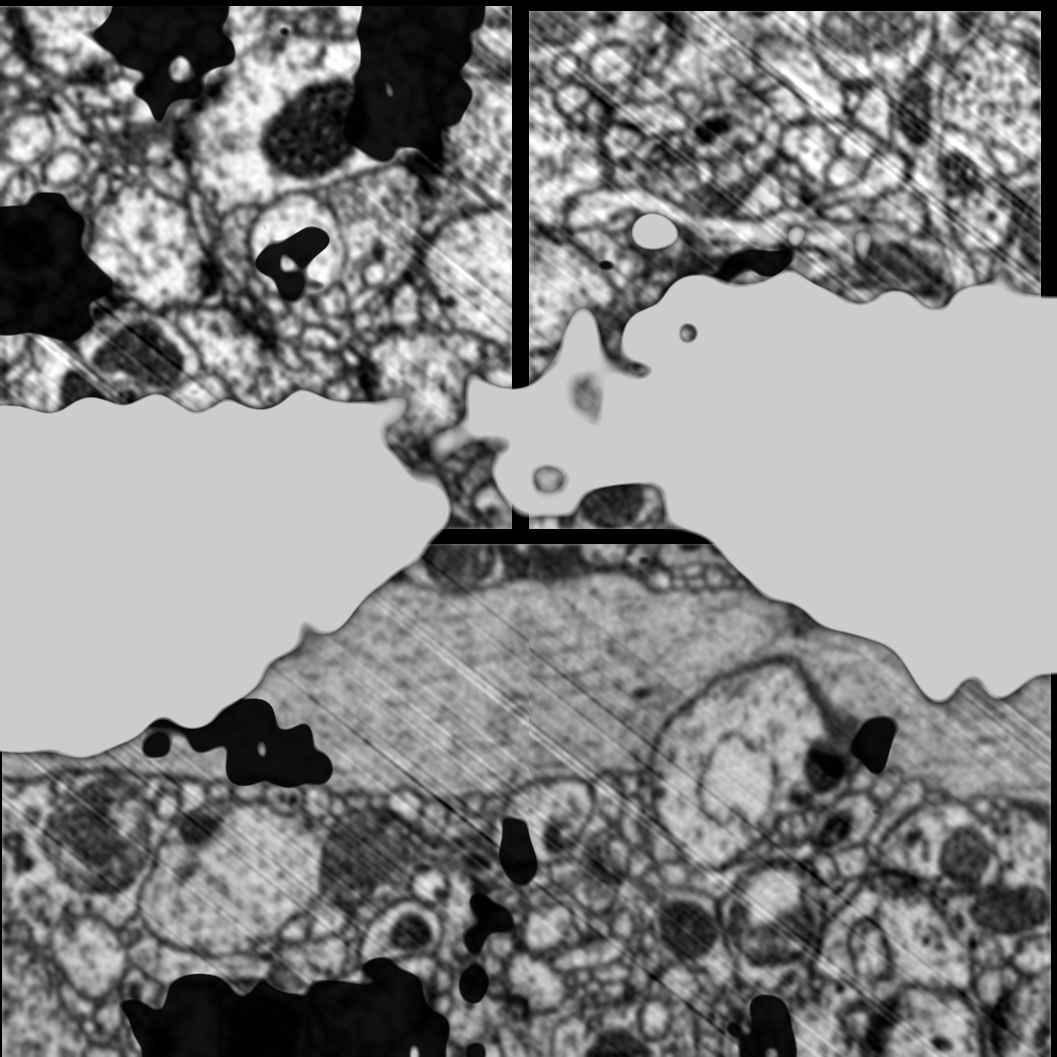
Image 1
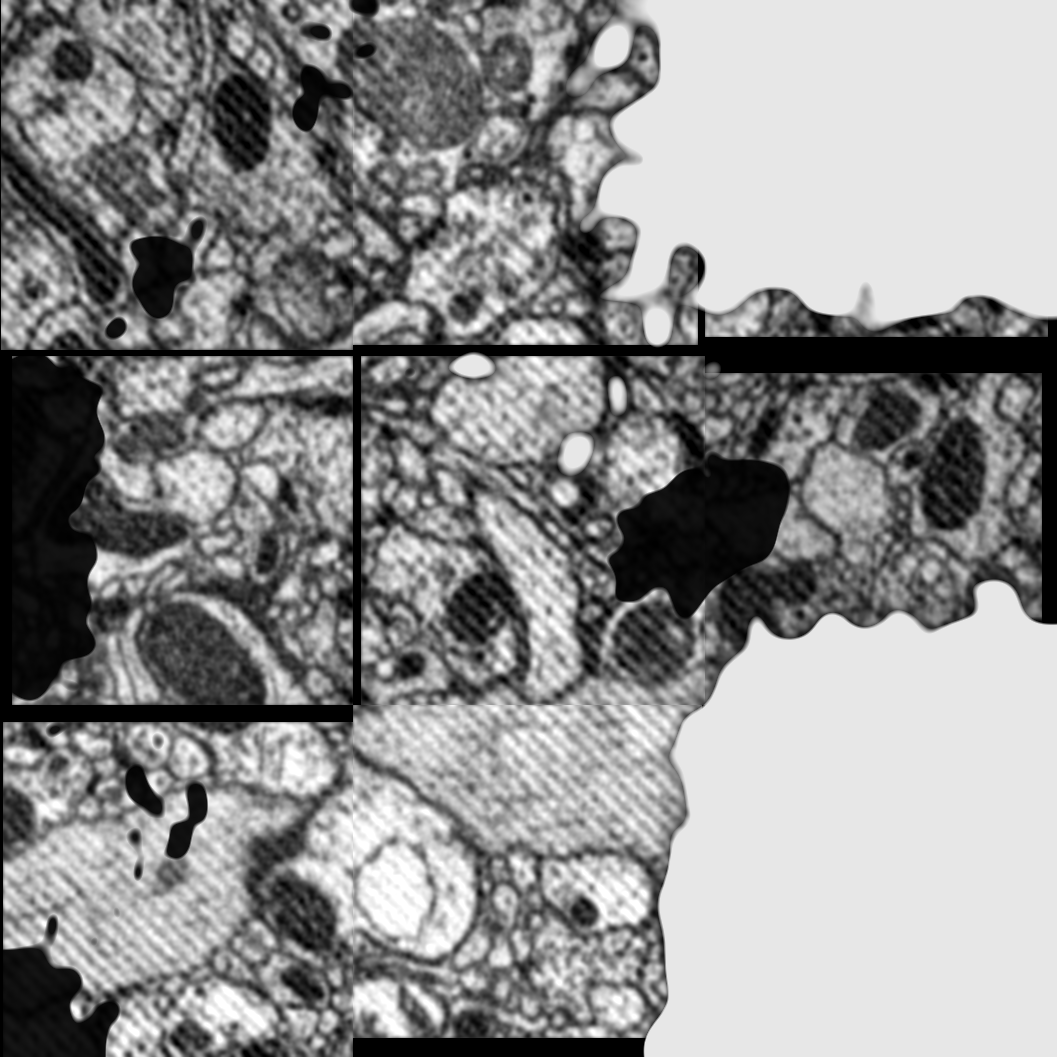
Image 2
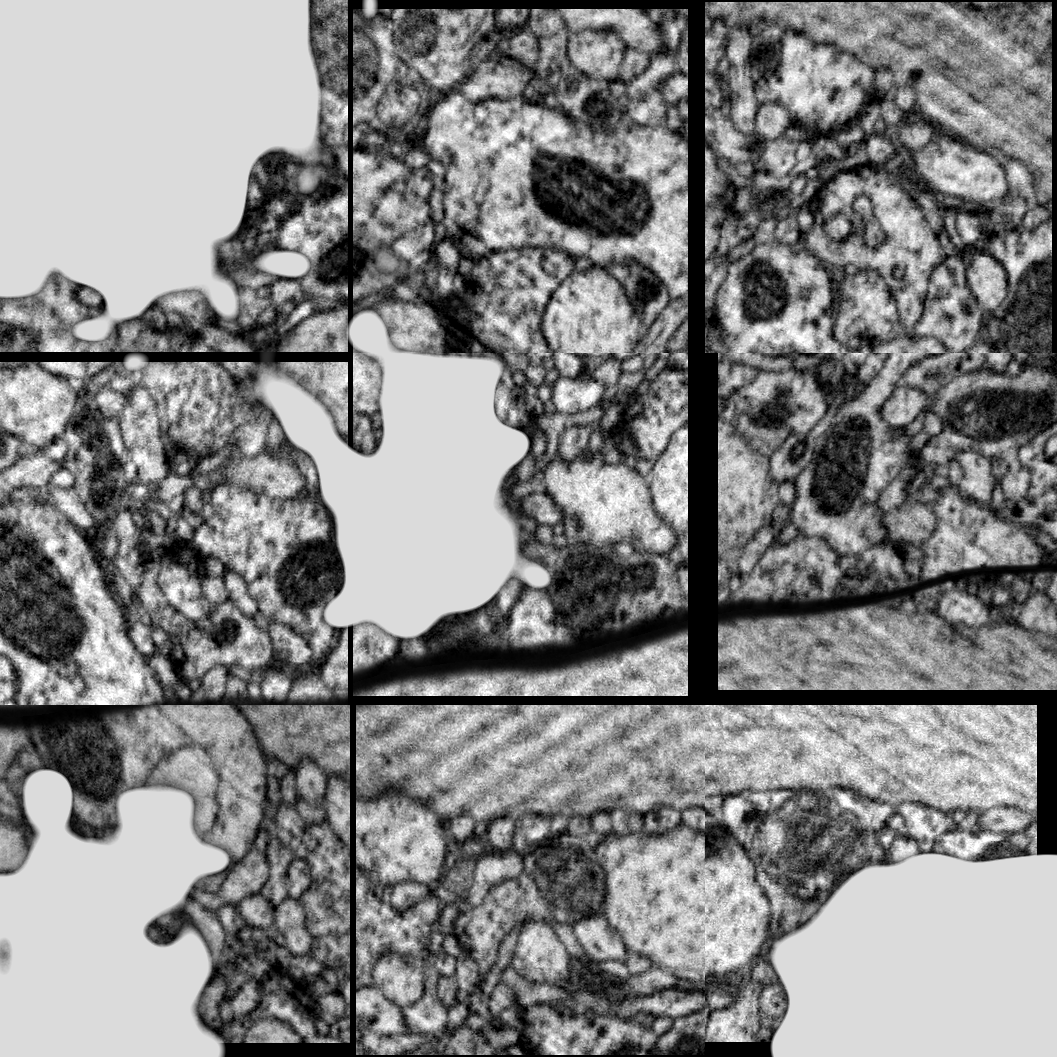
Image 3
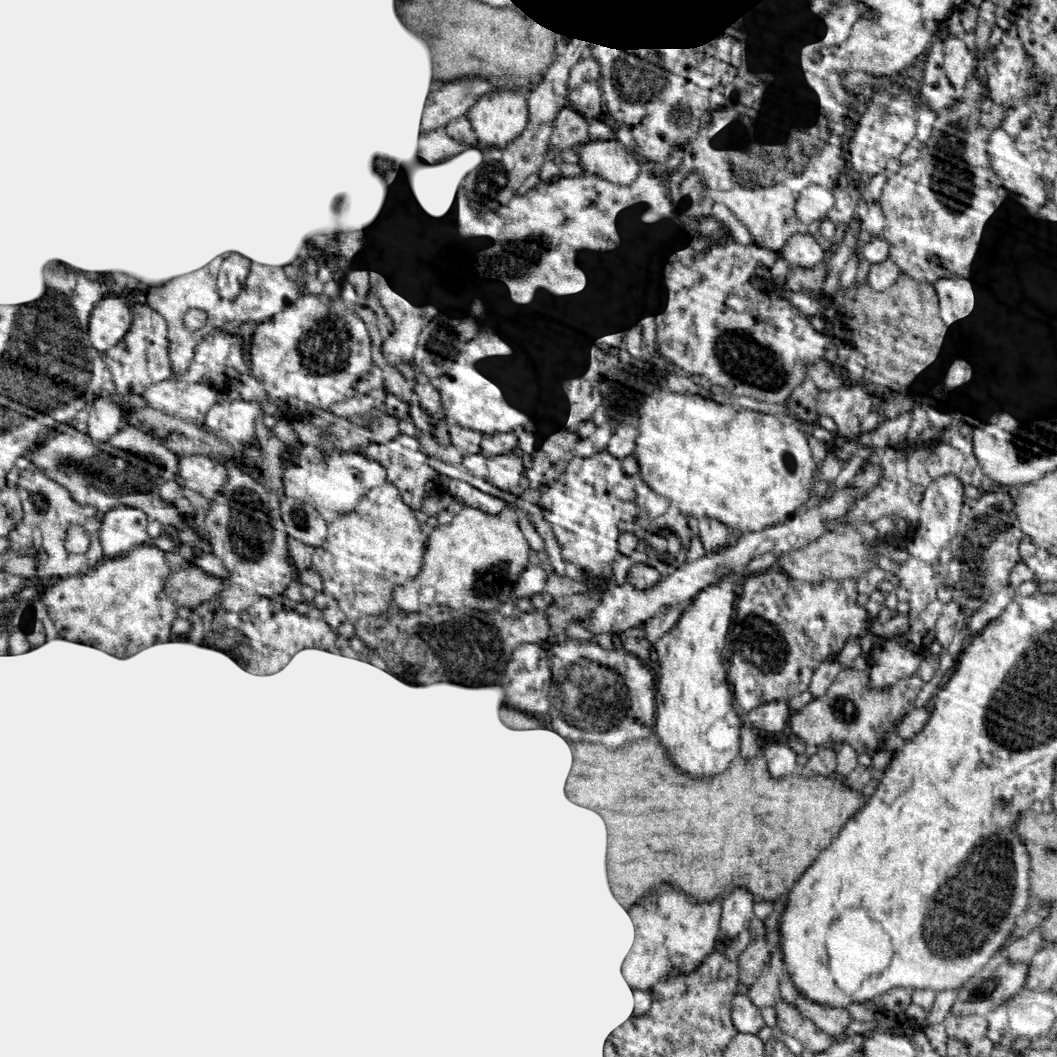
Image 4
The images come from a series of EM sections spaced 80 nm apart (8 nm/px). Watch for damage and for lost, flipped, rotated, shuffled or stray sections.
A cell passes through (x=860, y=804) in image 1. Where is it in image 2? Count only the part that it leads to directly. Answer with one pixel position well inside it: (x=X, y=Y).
(x=289, y=983)

